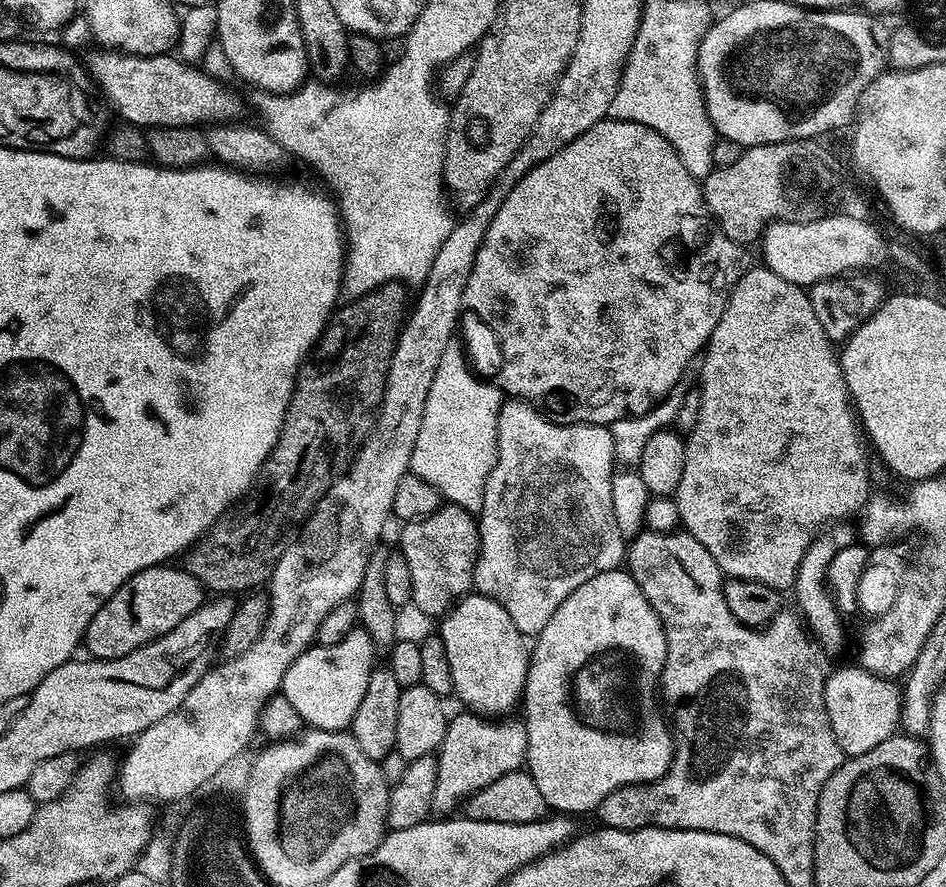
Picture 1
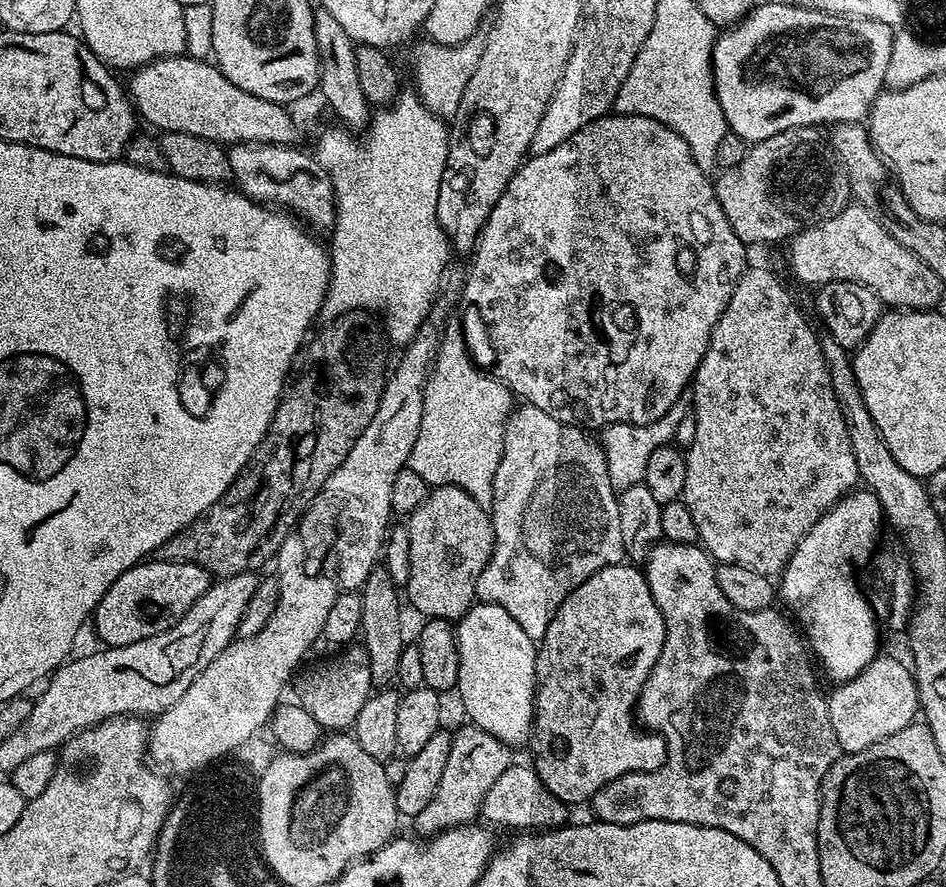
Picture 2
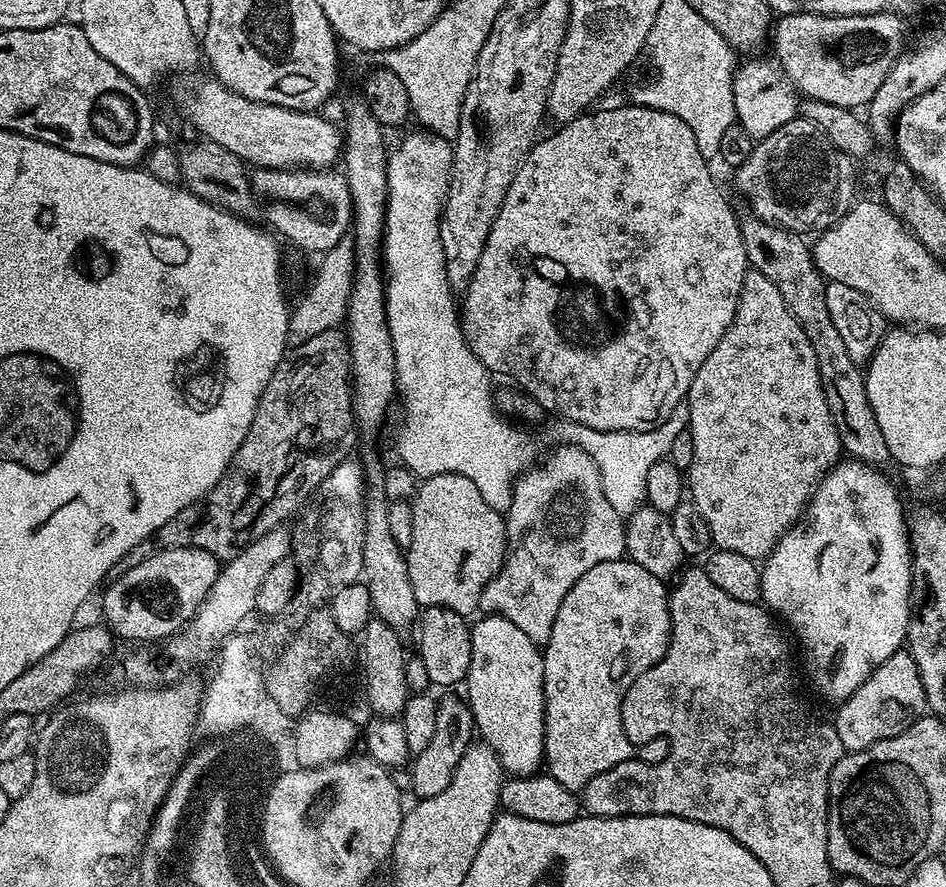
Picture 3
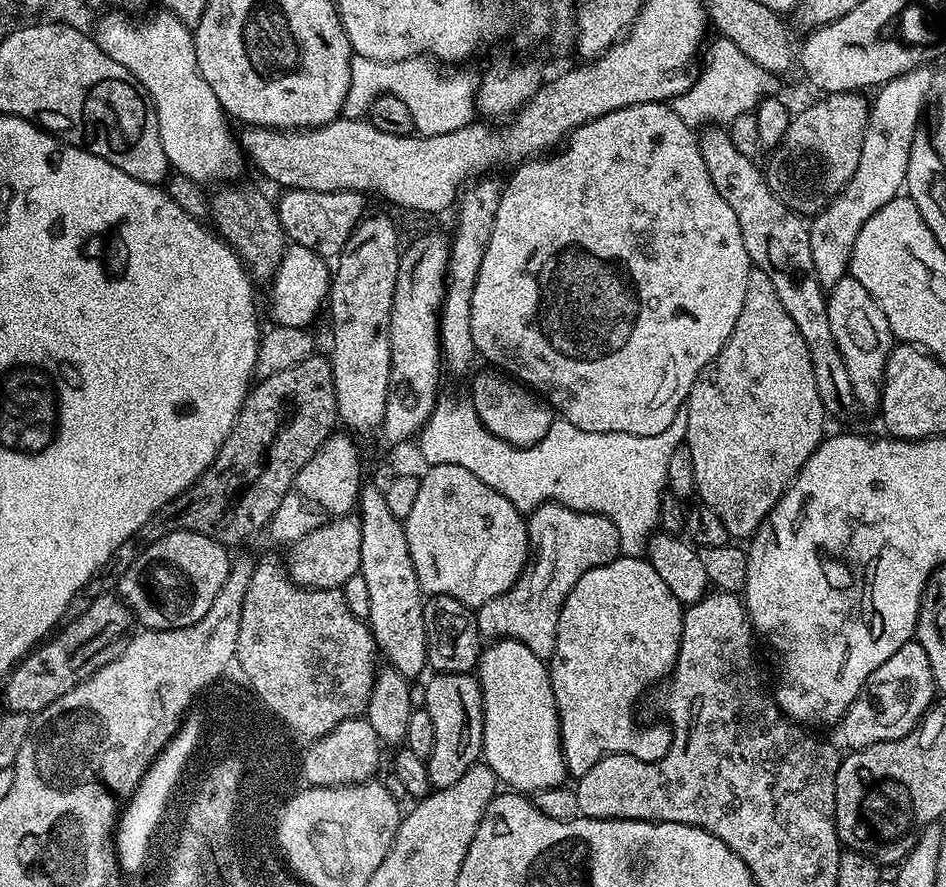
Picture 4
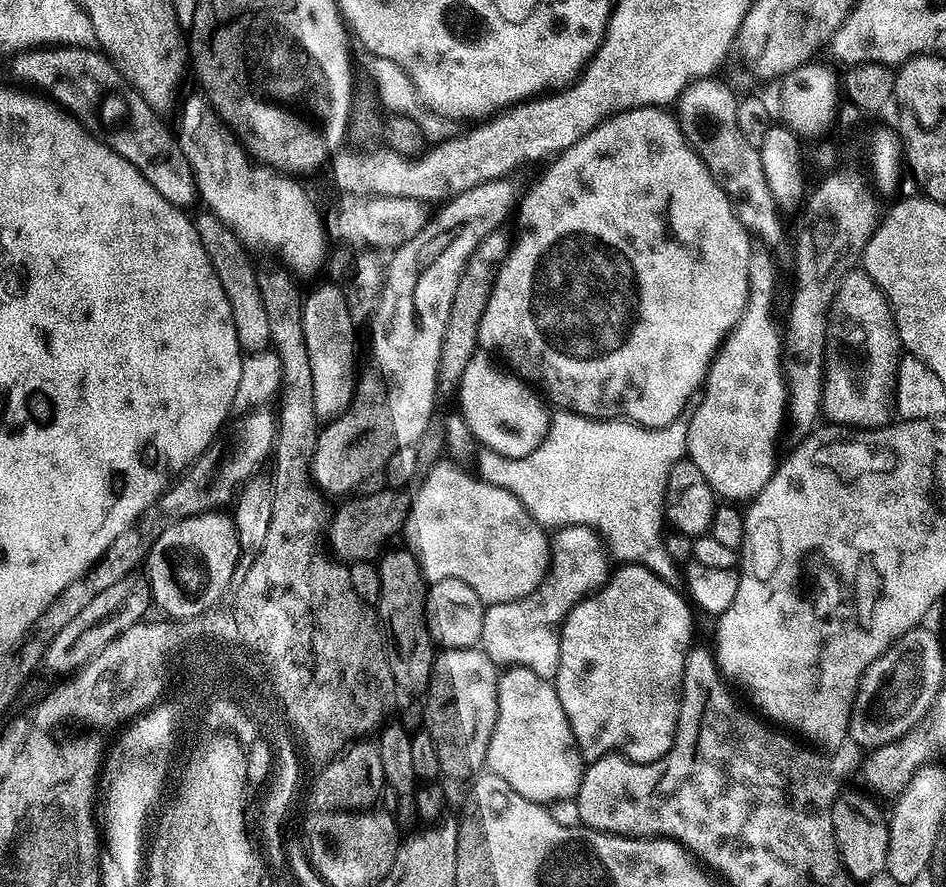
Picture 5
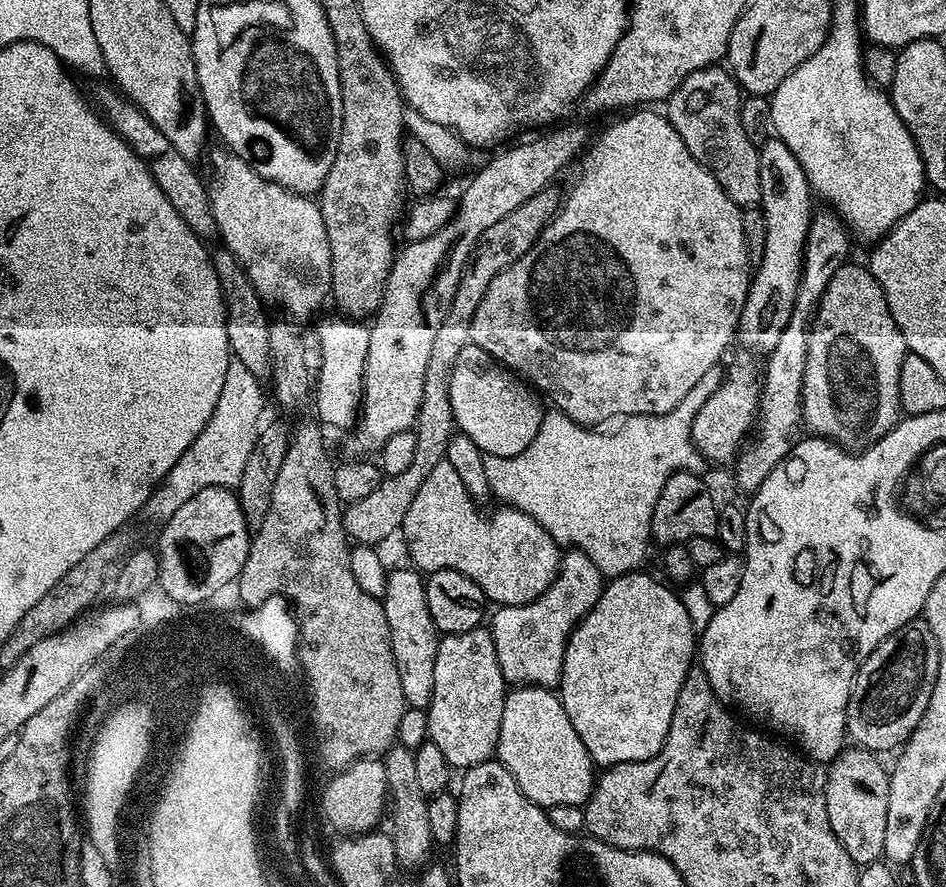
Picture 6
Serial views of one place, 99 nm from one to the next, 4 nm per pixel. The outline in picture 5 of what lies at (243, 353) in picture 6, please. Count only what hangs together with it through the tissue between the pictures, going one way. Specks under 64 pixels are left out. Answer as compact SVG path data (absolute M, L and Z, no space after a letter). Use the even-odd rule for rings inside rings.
M205 208L201 209L200 213L193 215L193 224L198 240L202 243L206 256L210 258L214 272L219 282L222 283L222 288L226 290L240 346L246 350L260 350L267 347L271 341L269 319L263 305L261 291L258 290L256 268L250 264L241 246L243 245L241 239L220 218Z

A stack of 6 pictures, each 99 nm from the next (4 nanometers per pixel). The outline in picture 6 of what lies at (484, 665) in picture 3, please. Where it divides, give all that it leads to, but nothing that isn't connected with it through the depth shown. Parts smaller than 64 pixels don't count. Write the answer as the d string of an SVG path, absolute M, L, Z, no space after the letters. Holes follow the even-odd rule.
M516 686L505 695L502 726L498 734L495 755L504 769L516 779L522 794L526 794L530 802L539 804L545 810L567 804L583 806L592 797L594 783L592 755L586 750L586 746L582 746L582 738L578 738L578 730L574 730L555 691L535 686Z

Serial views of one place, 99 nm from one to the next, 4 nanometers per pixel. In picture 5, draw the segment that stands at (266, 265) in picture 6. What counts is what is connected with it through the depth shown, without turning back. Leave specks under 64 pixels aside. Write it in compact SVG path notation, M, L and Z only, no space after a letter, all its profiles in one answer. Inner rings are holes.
M197 94L185 100L180 116L180 132L178 128L178 145L192 172L199 199L202 202L204 199L203 207L220 218L238 237L244 240L254 238L262 244L277 244L284 255L283 263L293 273L299 274L306 268L323 266L325 230L321 213L316 213L307 190L298 181L291 180L291 175L253 159L248 149L236 139L236 133L221 120L203 95Z

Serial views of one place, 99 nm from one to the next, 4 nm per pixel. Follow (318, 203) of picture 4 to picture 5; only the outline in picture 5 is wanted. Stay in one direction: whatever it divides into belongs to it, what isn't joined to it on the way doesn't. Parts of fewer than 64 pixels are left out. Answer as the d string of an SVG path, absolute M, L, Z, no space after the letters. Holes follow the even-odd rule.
M344 196L336 207L325 210L322 225L325 235L332 241L354 244L357 248L368 247L380 252L395 251L418 234L430 219L427 205L416 199L393 196Z

